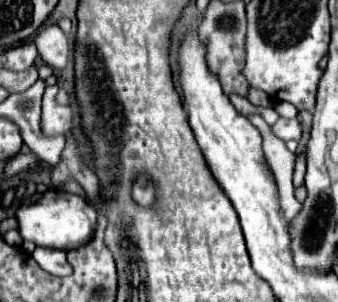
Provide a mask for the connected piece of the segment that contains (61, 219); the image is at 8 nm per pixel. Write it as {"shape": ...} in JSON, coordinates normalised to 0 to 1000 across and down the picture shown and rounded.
{"shape":[[[136,629],[107,669],[59,682],[47,695],[47,722],[53,722],[53,768],[71,795],[95,795],[107,815],[142,815],[201,834],[213,821],[237,821],[243,808],[266,801],[266,781],[278,781],[290,702],[231,642]]]}

